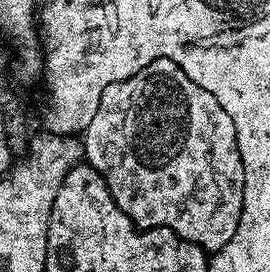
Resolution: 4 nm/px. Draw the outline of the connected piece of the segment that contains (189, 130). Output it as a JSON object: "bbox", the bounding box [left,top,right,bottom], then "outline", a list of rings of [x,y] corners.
{"bbox":[81,57,243,255],"outline":[[[162,57],[141,67],[137,75],[129,75],[129,79],[105,87],[101,95],[101,103],[97,103],[97,115],[93,115],[93,123],[89,123],[81,140],[86,164],[94,167],[103,176],[117,207],[121,207],[121,211],[125,211],[125,215],[129,215],[132,223],[140,229],[171,229],[181,239],[199,245],[211,255],[221,247],[225,247],[229,239],[233,239],[233,231],[237,231],[237,223],[241,219],[243,210],[243,157],[237,147],[233,119],[229,119],[225,107],[221,107],[221,103],[217,103],[217,99],[213,99],[213,95],[209,95],[209,91],[205,91],[201,85],[198,85],[195,78],[190,73],[186,73],[177,63]]]}

